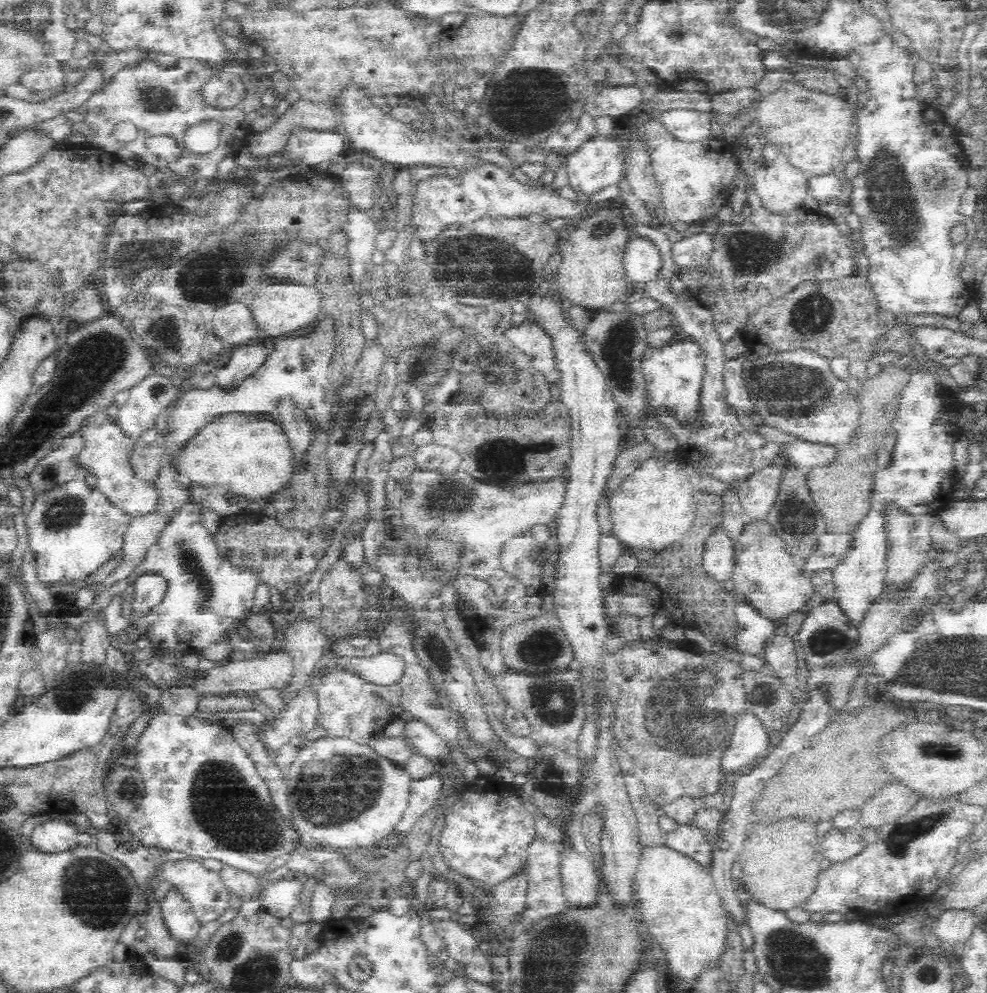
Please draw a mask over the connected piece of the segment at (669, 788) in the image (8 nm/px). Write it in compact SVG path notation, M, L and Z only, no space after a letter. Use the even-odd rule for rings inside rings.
M657 638L634 640L626 644L624 648L616 650L616 652L609 652L605 649L602 654L602 665L608 682L616 684L619 690L613 724L615 739L618 741L620 749L630 757L630 763L633 766L632 775L642 782L649 801L656 809L661 810L664 806L672 804L680 798L688 798L698 802L703 797L718 792L720 779L723 778L720 773L720 760L728 744L730 744L733 733L733 716L738 713L738 710L744 709L746 705L745 690L741 679L744 671L738 663L720 657L715 653L705 652L700 647L696 648L694 644L692 644L692 648L688 648L688 644L684 642L684 648L682 648L682 642L660 642L660 638Z

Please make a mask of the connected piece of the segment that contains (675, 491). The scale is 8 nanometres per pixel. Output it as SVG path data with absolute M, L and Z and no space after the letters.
M654 448L652 454L621 482L609 500L612 535L629 552L634 548L662 550L664 546L680 540L693 525L695 493L681 464L672 455Z

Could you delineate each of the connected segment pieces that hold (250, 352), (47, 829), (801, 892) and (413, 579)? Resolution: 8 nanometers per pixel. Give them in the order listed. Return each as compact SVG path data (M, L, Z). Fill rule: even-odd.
M250 344L238 347L223 368L216 370L216 382L229 387L240 382L246 375L252 374L266 360L270 352L268 346Z
M58 818L36 826L26 844L36 852L58 853L76 846L77 836L72 824Z
M786 820L786 822L778 822L772 826L762 826L756 832L750 832L750 836L746 838L744 850L738 856L738 862L741 866L740 883L744 891L752 895L760 905L770 907L772 910L784 911L785 913L792 908L802 907L812 894L817 890L817 880L821 873L820 869L820 844L816 844L816 832L814 832L814 824L812 822L804 822L804 820Z
M416 467L405 483L389 477L385 482L384 538L378 545L374 562L365 561L359 574L382 574L382 586L416 611L428 608L429 598L442 592L458 576L488 581L506 611L527 611L525 586L504 574L500 564L496 564L496 557L508 539L535 524L556 520L565 499L565 486L559 477L548 482L494 486L476 480L460 468L448 474ZM432 540L446 540L458 548L456 570L444 570L442 564L433 562Z

